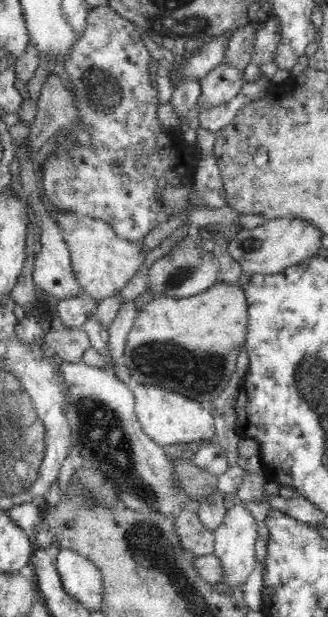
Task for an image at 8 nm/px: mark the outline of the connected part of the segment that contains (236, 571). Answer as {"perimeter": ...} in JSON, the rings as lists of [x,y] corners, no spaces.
{"perimeter":[[[235,501],[227,510],[222,525],[215,530],[214,556],[220,558],[220,564],[224,568],[224,579],[220,581],[221,583],[232,587],[246,583],[250,573],[254,571],[255,547],[258,541],[258,525],[252,513],[244,507],[244,504]]]}

